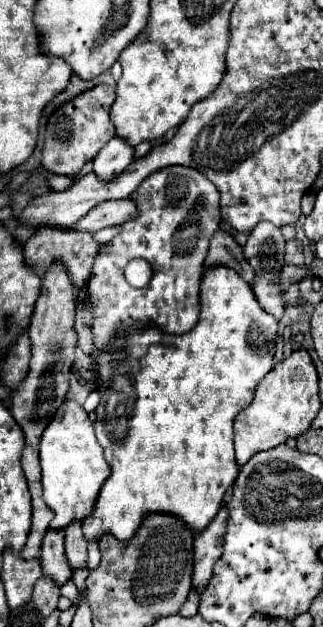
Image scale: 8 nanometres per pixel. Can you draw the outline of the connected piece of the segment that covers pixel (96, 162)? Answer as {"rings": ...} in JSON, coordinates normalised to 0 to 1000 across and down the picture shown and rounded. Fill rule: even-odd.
{"rings":[[[353,219],[285,255],[285,273],[316,289],[353,285],[359,279],[372,279],[409,260],[409,250],[415,250],[415,234],[390,231],[372,219]]]}

